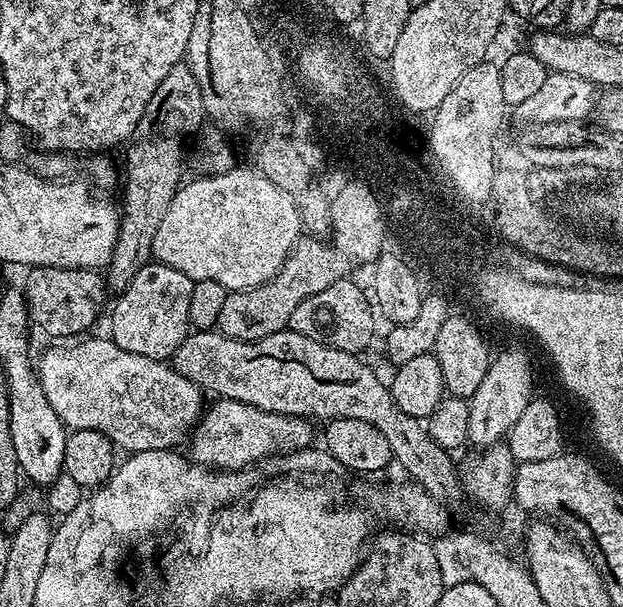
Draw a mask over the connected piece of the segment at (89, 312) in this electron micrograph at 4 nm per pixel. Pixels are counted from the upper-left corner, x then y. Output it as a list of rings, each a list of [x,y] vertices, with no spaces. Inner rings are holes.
[[[32,266],[26,274],[27,307],[32,323],[38,329],[40,326],[51,340],[71,340],[90,331],[87,329],[98,320],[103,310],[103,301],[109,295],[104,275],[99,270]]]

